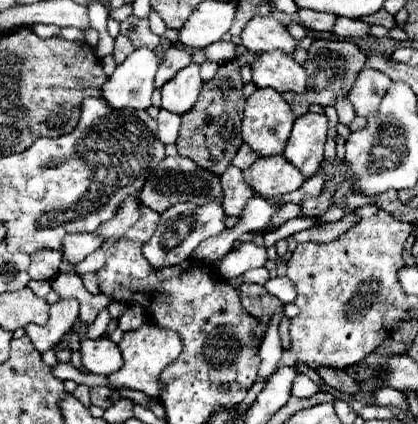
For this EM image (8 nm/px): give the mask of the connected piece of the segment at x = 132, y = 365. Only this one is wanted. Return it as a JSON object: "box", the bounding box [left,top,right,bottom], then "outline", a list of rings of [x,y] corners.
{"box":[106,320,182,396],"outline":[[[146,320],[138,330],[134,332],[126,332],[122,342],[118,344],[122,358],[124,358],[124,366],[112,374],[106,376],[108,386],[118,390],[118,388],[130,388],[130,390],[140,390],[148,396],[156,396],[158,394],[158,382],[160,382],[160,374],[162,370],[174,362],[182,350],[182,342],[180,336],[172,330],[164,330],[158,328],[152,320]]]}

